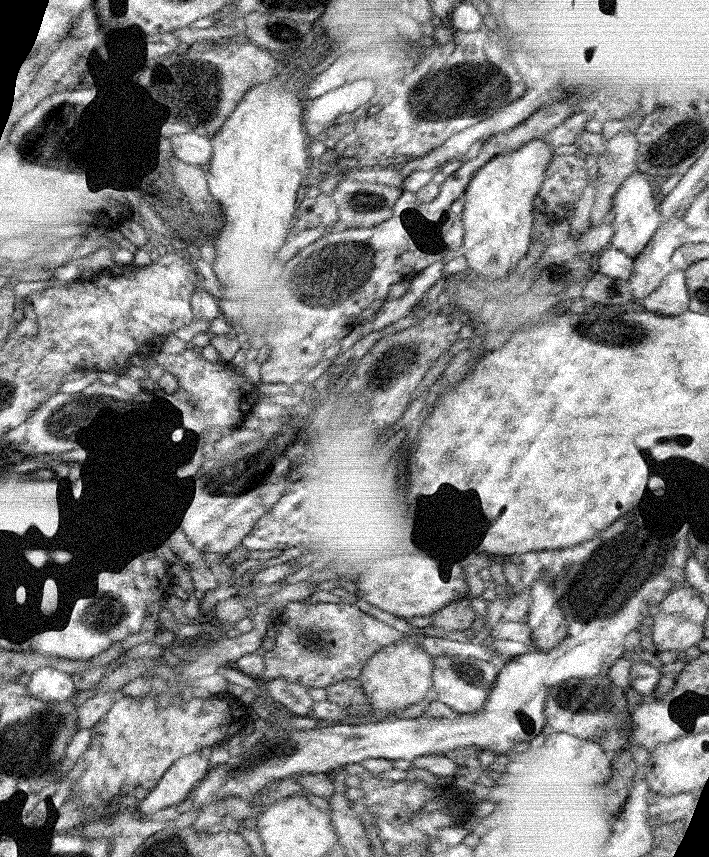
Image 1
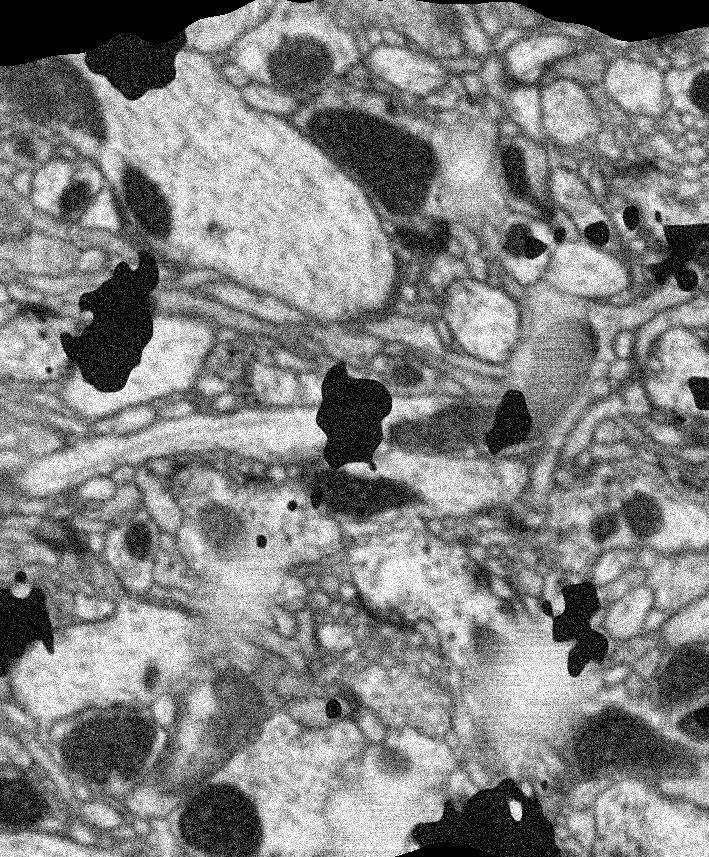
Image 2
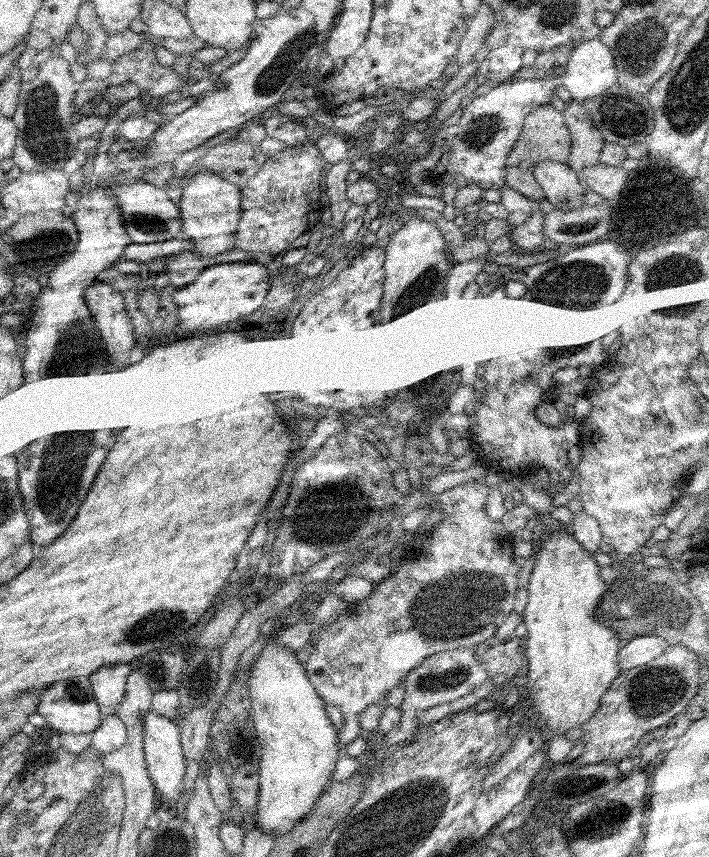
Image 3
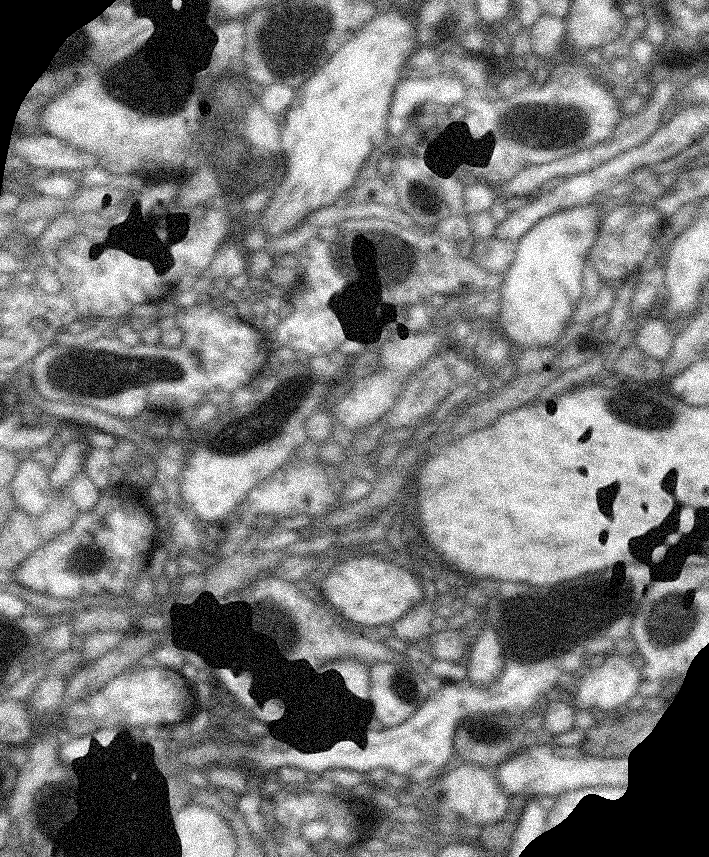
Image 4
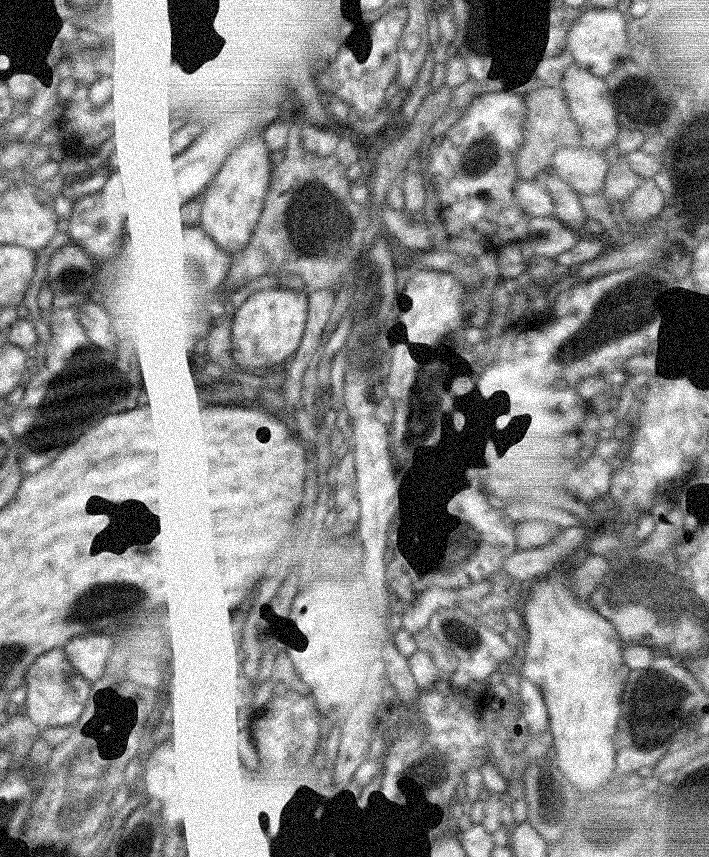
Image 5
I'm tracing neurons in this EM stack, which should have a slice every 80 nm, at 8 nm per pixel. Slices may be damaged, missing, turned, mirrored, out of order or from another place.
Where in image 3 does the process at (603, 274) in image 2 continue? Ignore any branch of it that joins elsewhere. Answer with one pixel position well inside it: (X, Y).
(210, 205)

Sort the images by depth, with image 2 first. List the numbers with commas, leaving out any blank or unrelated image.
2, 5, 4, 1, 3

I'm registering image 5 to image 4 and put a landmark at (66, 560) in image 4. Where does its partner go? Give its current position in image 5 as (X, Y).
(502, 134)

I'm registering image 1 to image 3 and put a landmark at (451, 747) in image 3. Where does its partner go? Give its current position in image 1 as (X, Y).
(381, 139)

